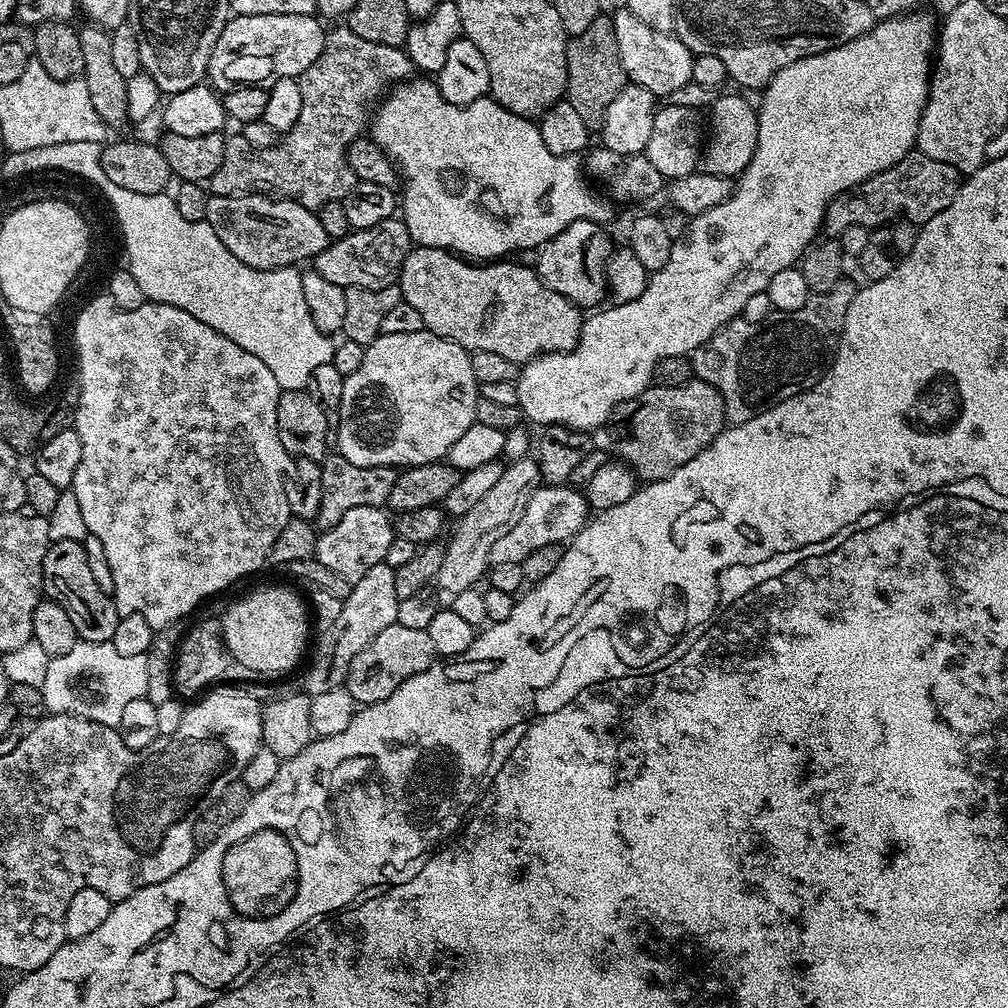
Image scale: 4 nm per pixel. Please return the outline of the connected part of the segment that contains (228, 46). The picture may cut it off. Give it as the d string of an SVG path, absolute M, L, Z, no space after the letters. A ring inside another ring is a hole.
M233 15L222 30L218 42L214 42L214 50L208 63L207 79L216 86L224 83L232 86L241 84L260 86L268 81L280 80L283 76L300 77L312 65L314 58L322 54L326 28L319 22L321 23L315 15Z

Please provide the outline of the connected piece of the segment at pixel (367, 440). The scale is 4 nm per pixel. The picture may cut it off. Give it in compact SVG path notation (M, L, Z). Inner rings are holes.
M427 330L414 334L381 334L364 349L362 366L354 370L354 374L344 377L342 386L342 402L338 409L340 421L334 424L334 444L338 447L339 455L346 458L346 462L354 462L354 466L367 468L396 468L397 466L411 466L413 464L434 464L443 461L448 455L450 446L470 427L476 418L476 402L478 399L478 385L472 369L472 357L467 348L458 346L454 341L447 340Z

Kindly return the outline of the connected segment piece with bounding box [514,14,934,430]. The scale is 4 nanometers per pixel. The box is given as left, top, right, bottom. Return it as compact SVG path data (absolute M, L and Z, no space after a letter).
M905 14L903 16L893 16L890 20L881 20L879 22L873 23L871 30L866 34L862 34L856 40L851 40L850 42L846 42L842 46L838 46L837 48L831 48L830 50L826 50L825 52L820 52L817 56L807 56L806 58L802 58L798 62L794 62L790 66L786 66L782 70L778 70L778 74L776 77L770 81L769 84L763 89L762 95L764 97L761 98L760 102L758 101L758 113L759 116L757 118L757 146L754 150L753 157L750 158L750 162L747 166L745 166L745 170L741 173L738 179L734 184L734 191L729 195L727 200L723 200L718 206L714 206L709 210L709 212L704 212L702 215L695 217L691 221L692 224L688 228L688 233L685 234L684 240L677 239L672 246L672 253L670 254L670 258L666 262L666 266L662 266L662 270L658 270L657 272L651 273L648 285L645 286L645 292L642 293L641 297L636 301L626 302L625 304L617 304L613 303L611 305L612 308L608 308L609 306L601 307L599 310L593 311L591 313L592 316L583 321L580 325L580 337L578 338L578 342L571 350L568 352L549 352L547 354L541 354L536 357L535 360L529 360L527 364L523 365L519 369L518 375L514 381L516 389L518 390L518 407L523 413L525 417L528 416L533 420L534 423L540 424L539 426L551 426L553 424L562 424L565 428L574 428L577 430L597 430L596 428L600 428L603 426L607 420L611 421L613 419L616 408L619 404L624 404L628 400L633 400L635 396L638 394L642 394L649 386L653 383L656 367L660 364L661 360L665 360L666 358L674 358L675 356L683 356L687 357L689 354L696 351L697 348L702 347L709 338L712 337L713 334L720 328L723 328L725 324L729 324L731 320L737 319L743 313L744 307L746 306L746 298L750 298L750 294L758 294L759 292L765 291L768 287L768 283L770 282L770 278L774 278L774 274L778 274L778 270L786 270L787 268L793 267L804 256L806 249L815 241L816 239L816 231L820 228L820 223L823 225L826 220L826 209L829 204L832 203L833 200L837 199L841 194L847 193L849 190L855 189L857 186L864 183L865 180L870 176L876 175L878 172L885 172L888 168L893 168L893 166L898 163L898 161L903 160L905 156L909 155L913 151L914 145L916 143L916 135L918 134L918 126L920 125L920 115L924 113L924 103L928 100L928 86L930 83L930 57L934 52L934 28L932 32L932 28L927 24L926 21L923 20L922 17L916 16L917 14Z

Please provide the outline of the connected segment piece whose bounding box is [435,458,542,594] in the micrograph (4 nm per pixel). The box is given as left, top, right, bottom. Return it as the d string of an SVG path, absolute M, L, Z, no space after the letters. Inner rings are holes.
M535 459L513 460L505 467L502 478L492 487L473 508L464 516L455 521L456 533L449 538L444 548L442 566L435 578L437 585L455 594L474 588L485 579L490 568L490 549L493 542L493 534L511 526L522 514L522 510L528 504L528 498L541 483L539 463ZM492 532L492 533L491 533ZM489 535L489 536L488 536Z

